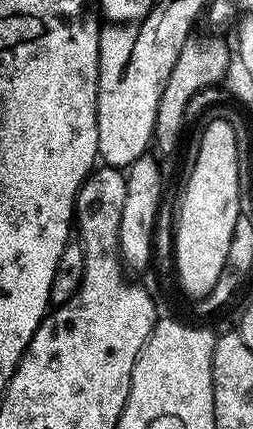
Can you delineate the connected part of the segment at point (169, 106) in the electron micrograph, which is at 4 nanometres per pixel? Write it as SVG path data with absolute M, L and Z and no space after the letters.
M190 35L183 46L175 66L171 70L171 78L167 78L167 86L163 86L163 94L159 98L159 110L153 127L155 148L163 155L169 156L173 147L181 140L181 131L185 128L185 111L189 108L189 100L193 100L204 88L212 84L220 85L225 78L225 71L231 55L231 48L217 36Z

